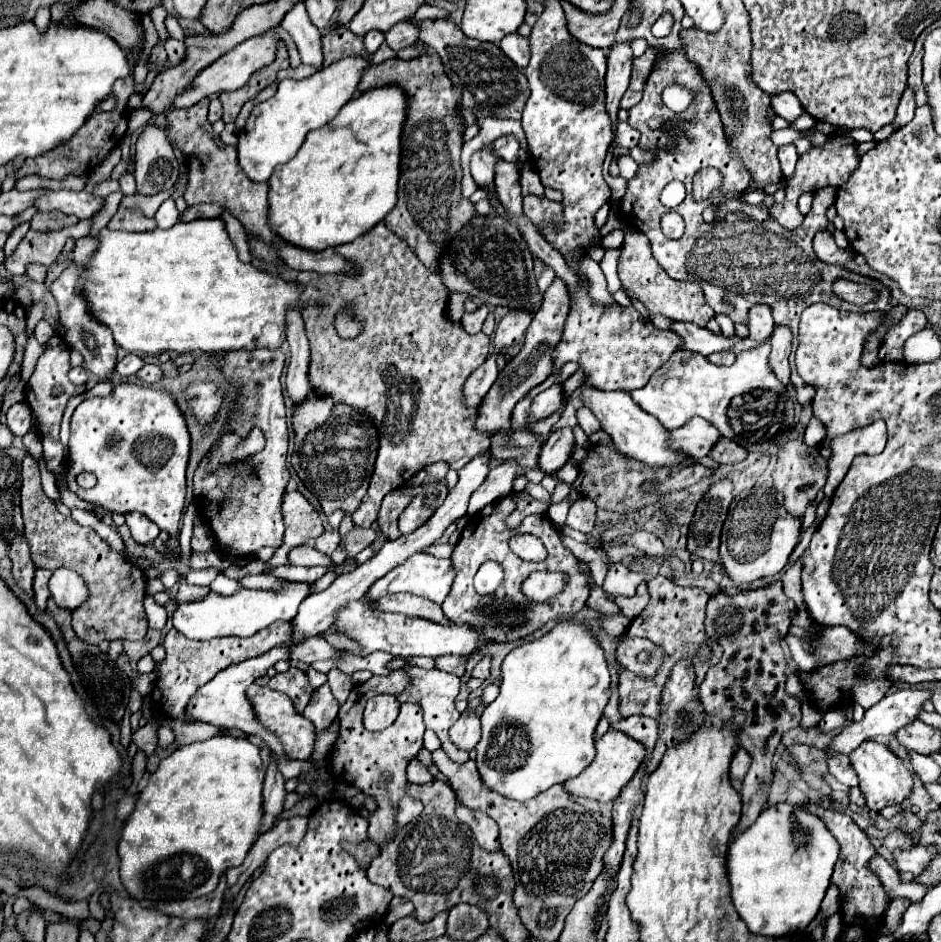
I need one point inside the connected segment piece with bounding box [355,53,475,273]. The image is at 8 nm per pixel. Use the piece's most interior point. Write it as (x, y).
(431, 209)

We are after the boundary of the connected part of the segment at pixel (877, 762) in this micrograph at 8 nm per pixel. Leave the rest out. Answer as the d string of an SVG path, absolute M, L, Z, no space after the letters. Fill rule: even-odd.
M865 741L861 743L861 747L857 747L857 751L853 751L853 755L849 755L849 759L859 777L859 789L863 791L869 809L881 811L887 805L903 803L903 799L911 795L911 787L913 787L911 773L907 771L903 761L897 759L885 745L875 741Z

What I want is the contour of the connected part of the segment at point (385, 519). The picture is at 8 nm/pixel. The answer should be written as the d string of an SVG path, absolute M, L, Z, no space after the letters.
M397 489L397 491L391 491L383 499L383 505L379 511L379 533L381 535L385 535L387 539L397 539L401 535L397 529L397 519L415 495L417 495L415 489Z

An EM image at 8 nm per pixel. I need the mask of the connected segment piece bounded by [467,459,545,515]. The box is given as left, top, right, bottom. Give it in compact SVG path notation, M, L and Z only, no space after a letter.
M507 459L503 465L491 469L485 483L471 495L467 515L475 515L475 513L483 511L487 505L499 501L503 495L509 495L513 479L519 471L523 471L527 475L527 479L533 481L533 483L541 483L541 479L545 477L545 475L537 475L537 471L521 469L521 465L515 459Z

